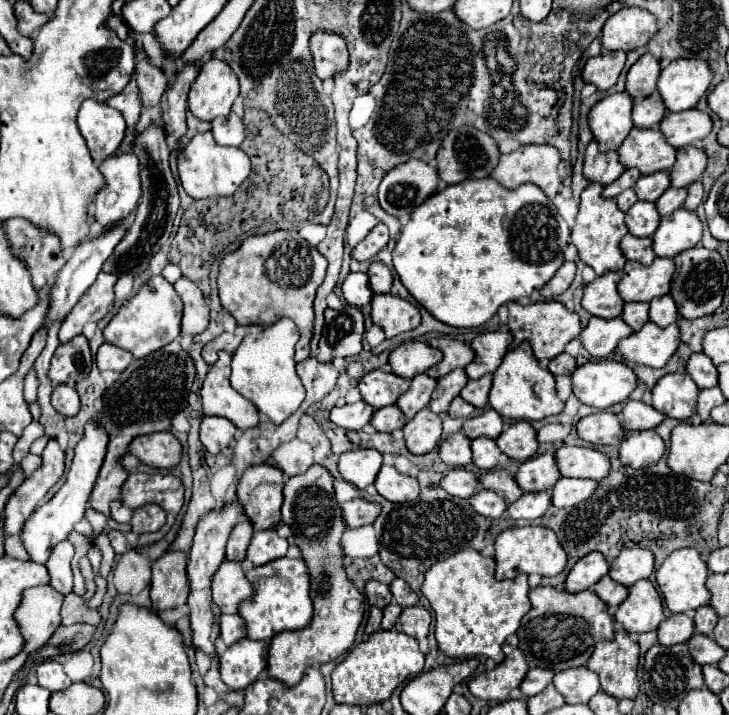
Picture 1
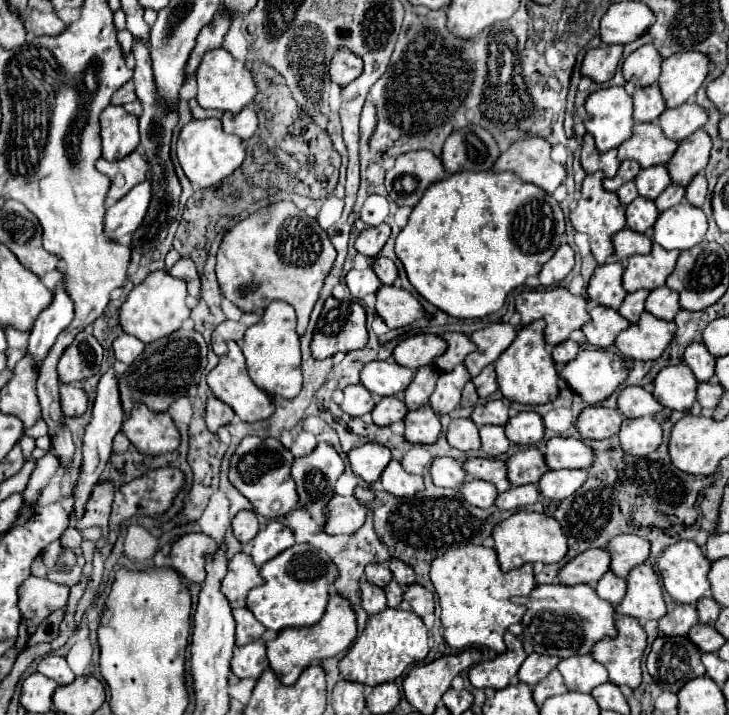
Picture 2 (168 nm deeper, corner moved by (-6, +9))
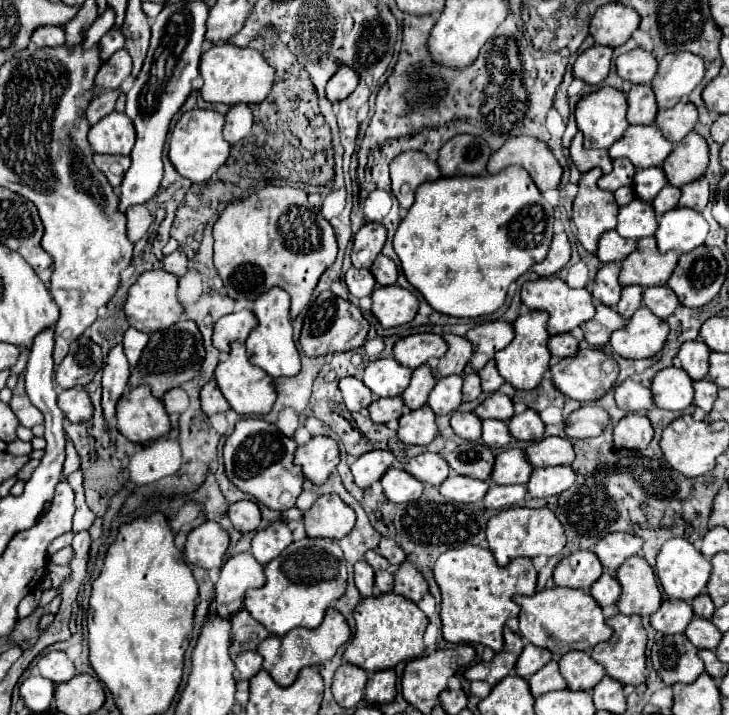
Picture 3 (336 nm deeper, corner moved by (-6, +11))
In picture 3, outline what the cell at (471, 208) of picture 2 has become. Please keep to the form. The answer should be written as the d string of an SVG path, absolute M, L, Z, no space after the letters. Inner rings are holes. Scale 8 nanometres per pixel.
M508 166L506 170L498 172L498 174L482 174L482 176L454 176L454 178L440 178L434 182L428 182L424 186L420 186L416 190L416 202L412 204L412 208L408 210L408 214L402 218L396 234L394 234L394 252L400 258L402 270L406 280L422 292L422 296L426 298L426 302L440 314L448 314L448 316L458 316L458 318L476 318L476 316L484 316L484 314L492 314L496 312L506 298L506 290L508 286L522 276L530 266L534 266L536 262L544 260L544 256L548 254L554 230L554 208L542 198L540 190L536 188L536 184L532 182L532 178L528 176L528 172L520 166Z

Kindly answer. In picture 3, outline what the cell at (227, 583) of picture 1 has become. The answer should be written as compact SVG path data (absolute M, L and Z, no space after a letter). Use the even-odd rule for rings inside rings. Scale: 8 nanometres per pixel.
M250 552L236 554L228 558L220 570L216 582L216 610L220 618L230 618L244 608L244 594L248 588L260 588L266 584L264 568L256 562Z

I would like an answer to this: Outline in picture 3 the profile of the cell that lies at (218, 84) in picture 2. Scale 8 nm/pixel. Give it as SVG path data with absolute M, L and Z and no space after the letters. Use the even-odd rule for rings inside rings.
M216 44L208 52L202 54L200 74L204 78L204 86L200 90L206 102L224 102L224 104L260 104L272 90L274 84L274 68L260 56L260 52L252 48L238 48L232 44Z

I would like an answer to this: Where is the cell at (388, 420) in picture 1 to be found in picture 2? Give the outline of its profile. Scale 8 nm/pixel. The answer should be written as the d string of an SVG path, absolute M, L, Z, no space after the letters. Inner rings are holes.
M386 396L386 398L380 398L376 408L372 410L372 420L378 426L390 426L394 422L402 422L406 414L408 414L408 408L402 398Z

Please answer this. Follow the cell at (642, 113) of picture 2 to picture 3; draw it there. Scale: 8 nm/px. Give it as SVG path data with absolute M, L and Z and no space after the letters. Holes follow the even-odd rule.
M634 84L626 94L628 100L628 122L630 124L652 124L658 112L656 98L648 84Z

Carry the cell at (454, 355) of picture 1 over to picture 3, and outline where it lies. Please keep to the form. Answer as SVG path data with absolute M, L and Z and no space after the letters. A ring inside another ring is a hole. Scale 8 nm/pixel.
M444 334L442 338L448 342L448 352L442 358L431 358L427 362L436 379L462 374L472 356L472 344L466 338L456 334Z

